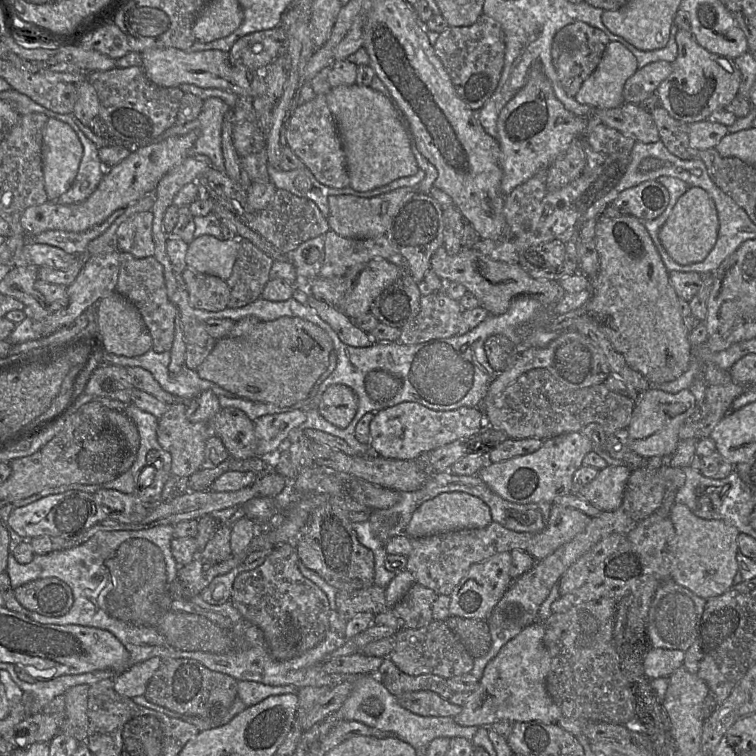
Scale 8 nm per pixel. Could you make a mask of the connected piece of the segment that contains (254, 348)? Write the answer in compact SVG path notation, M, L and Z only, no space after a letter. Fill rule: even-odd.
M280 317L273 321L260 322L240 337L217 340L214 349L198 366L196 372L201 379L208 380L237 397L277 407L288 407L309 396L314 384L327 369L332 350L332 340L317 325L299 317Z

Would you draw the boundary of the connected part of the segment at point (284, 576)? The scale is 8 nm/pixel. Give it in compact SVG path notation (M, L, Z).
M295 543L282 544L267 553L263 564L239 574L232 587L232 604L262 630L271 656L280 661L299 657L320 643L330 630L328 598L301 574L298 561Z

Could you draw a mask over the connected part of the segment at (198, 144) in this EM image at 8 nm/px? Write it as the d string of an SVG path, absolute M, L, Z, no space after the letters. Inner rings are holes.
M209 97L204 100L201 113L195 120L184 125L173 125L160 135L158 141L199 129L200 136L192 147L191 155L206 155L213 168L225 172L221 132L223 119L230 109L221 98Z

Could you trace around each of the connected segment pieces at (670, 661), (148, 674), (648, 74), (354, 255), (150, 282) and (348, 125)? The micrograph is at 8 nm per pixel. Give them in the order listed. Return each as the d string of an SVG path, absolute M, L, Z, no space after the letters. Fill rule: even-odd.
M651 648L644 657L643 668L648 679L669 677L683 665L684 652L678 649Z
M155 656L129 666L113 678L114 690L121 696L128 698L142 696L160 663L161 658Z
M660 60L638 69L627 79L623 88L624 103L639 105L643 100L656 93L660 83L672 72L672 64Z
M333 230L325 233L325 257L319 276L330 278L345 275L355 265L362 265L375 258L398 260L398 254L386 235L356 239L338 235Z
M120 252L120 267L115 291L124 296L139 310L152 337L152 350L170 352L175 336L177 307L169 299L164 279L163 266L154 256L136 258Z
M355 83L331 88L326 101L341 138L350 188L367 192L418 172L420 168L411 150L411 131L408 133L386 96L371 86Z

